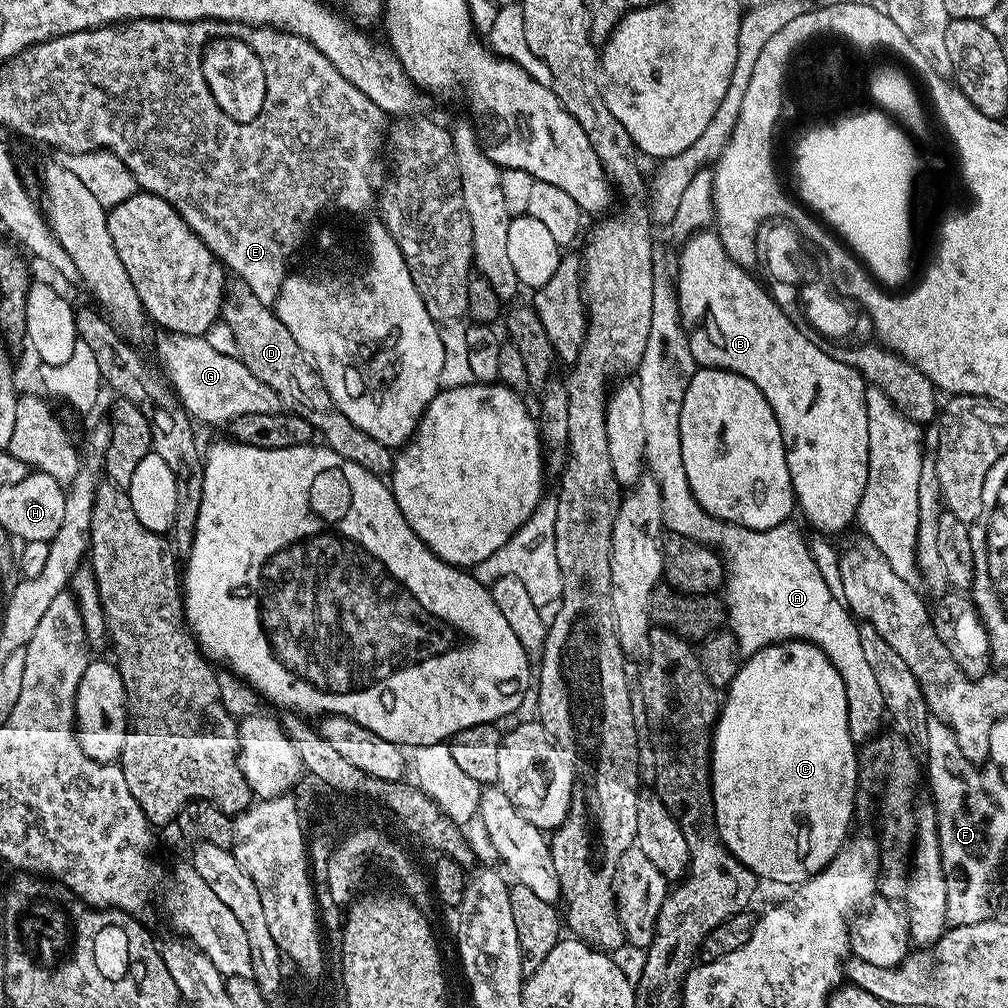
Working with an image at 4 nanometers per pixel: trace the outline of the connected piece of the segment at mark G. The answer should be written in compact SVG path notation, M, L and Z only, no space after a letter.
M161 331L156 340L156 356L164 367L167 383L175 394L181 407L185 408L193 421L204 424L224 424L237 420L242 414L270 414L281 411L282 405L278 394L266 386L266 382L258 382L250 370L235 355L227 356L218 354L210 346L210 342L204 336L187 336L177 332Z

